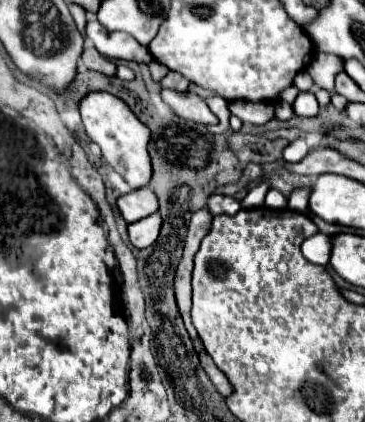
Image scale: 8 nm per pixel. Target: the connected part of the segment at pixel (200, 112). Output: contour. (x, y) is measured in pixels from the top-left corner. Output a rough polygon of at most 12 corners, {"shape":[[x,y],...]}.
{"shape":[[162,89],[162,101],[186,121],[216,125],[204,99]]}

